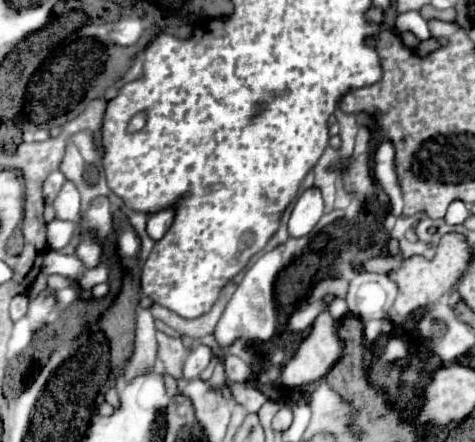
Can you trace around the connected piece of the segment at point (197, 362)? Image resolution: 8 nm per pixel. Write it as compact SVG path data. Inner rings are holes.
M198 345L192 347L186 361L184 361L184 369L182 369L182 379L184 381L192 381L198 379L200 373L208 367L208 363L212 361L212 351L206 345Z

